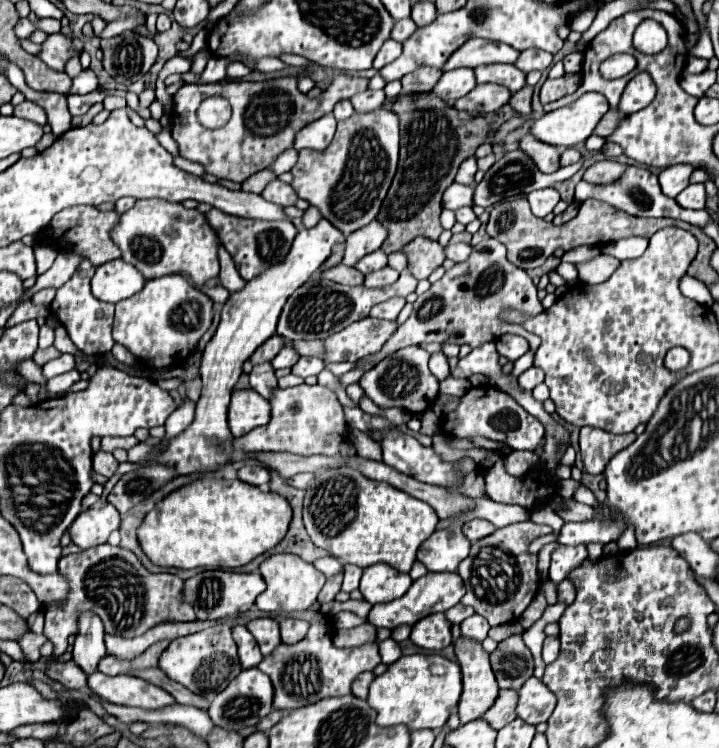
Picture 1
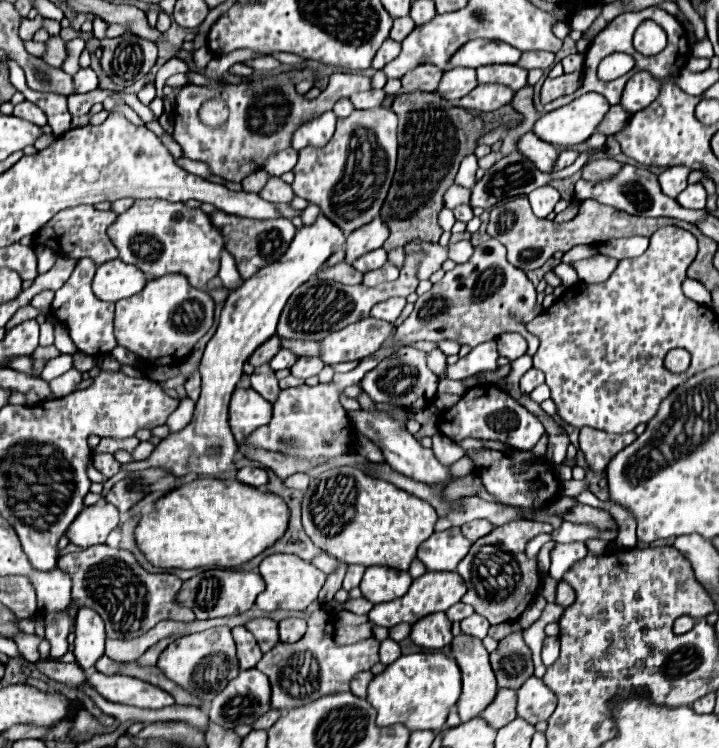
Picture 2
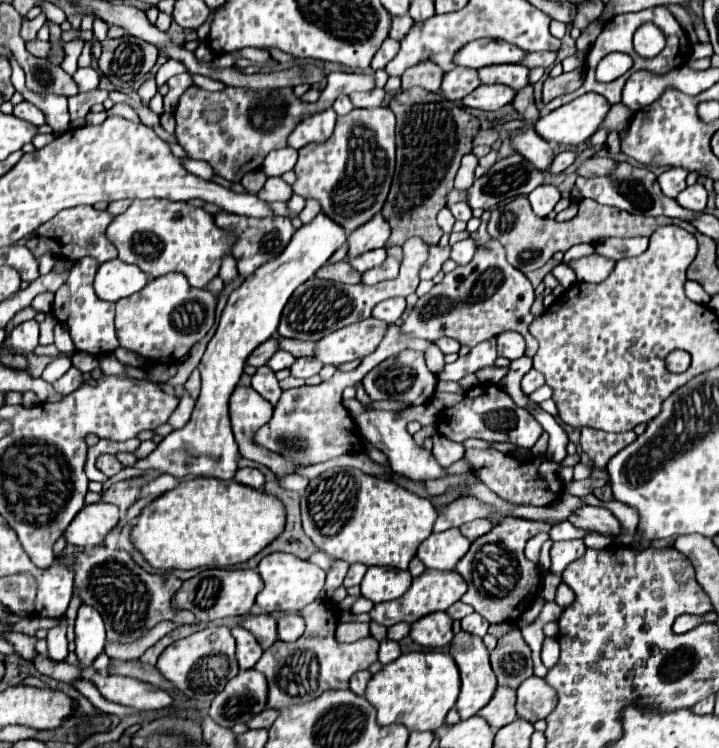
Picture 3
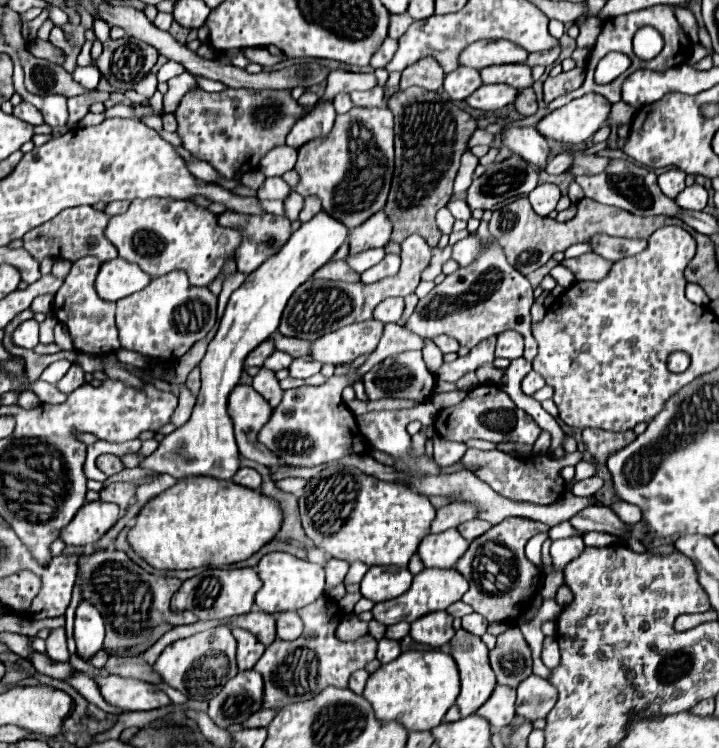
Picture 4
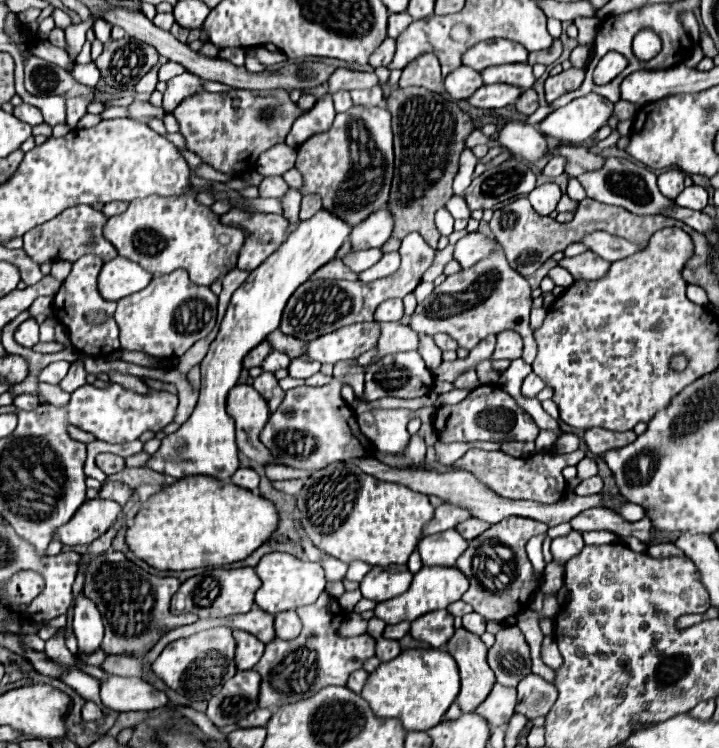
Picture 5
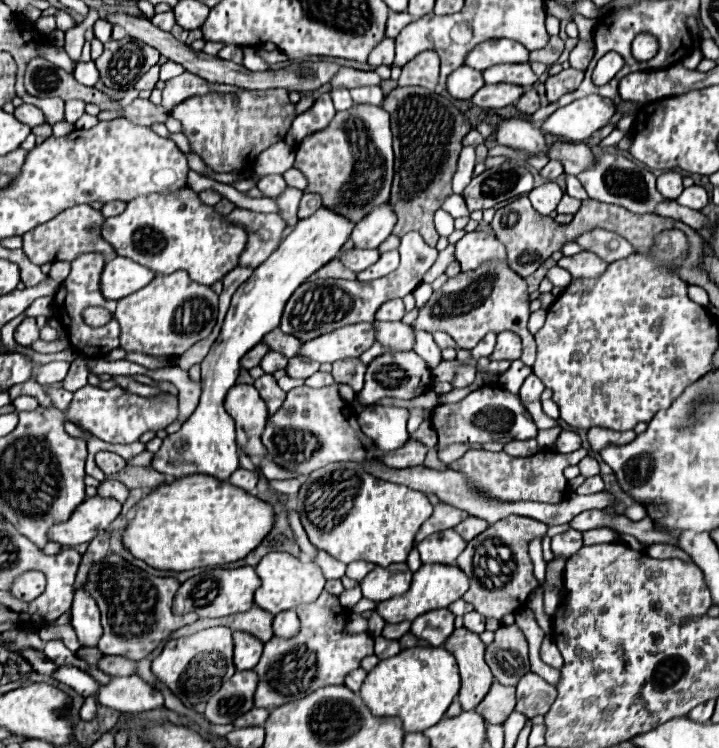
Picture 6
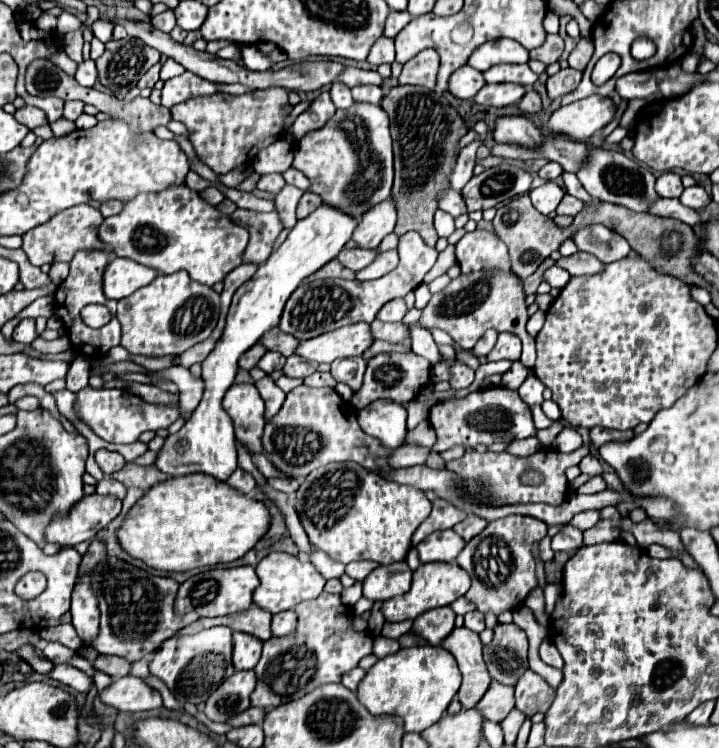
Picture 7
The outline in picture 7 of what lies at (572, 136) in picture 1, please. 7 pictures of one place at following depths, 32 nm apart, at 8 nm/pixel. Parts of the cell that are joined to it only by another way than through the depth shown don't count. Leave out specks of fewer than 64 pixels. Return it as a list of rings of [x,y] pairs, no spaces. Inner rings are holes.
[[[592,94],[558,108],[542,128],[552,134],[566,136],[568,140],[584,142],[586,138],[600,132],[614,118],[614,114],[616,104],[612,98]]]

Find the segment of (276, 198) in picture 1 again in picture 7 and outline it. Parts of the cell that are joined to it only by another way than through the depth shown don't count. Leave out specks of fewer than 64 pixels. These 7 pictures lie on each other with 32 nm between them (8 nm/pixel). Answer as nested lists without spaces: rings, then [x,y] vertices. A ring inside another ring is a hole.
[[[272,174],[272,176],[262,176],[258,180],[258,190],[264,190],[264,192],[270,192],[270,194],[278,194],[282,188],[286,186],[282,174]]]

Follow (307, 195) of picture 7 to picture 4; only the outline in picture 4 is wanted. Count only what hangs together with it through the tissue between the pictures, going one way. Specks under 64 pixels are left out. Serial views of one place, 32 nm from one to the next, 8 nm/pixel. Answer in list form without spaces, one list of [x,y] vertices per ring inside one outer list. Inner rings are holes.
[[[310,196],[310,198],[304,200],[304,208],[302,208],[302,212],[300,212],[300,220],[302,220],[302,222],[312,220],[320,210],[322,210],[322,208],[320,208],[320,200]]]

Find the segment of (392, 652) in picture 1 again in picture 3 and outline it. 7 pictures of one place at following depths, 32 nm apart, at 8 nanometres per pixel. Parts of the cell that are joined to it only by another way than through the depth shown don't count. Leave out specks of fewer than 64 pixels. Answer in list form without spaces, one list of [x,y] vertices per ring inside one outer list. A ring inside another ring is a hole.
[[[384,640],[384,642],[380,642],[378,658],[380,658],[382,664],[388,664],[388,662],[396,660],[398,656],[400,656],[400,646],[398,646],[398,642],[394,642],[394,640]]]

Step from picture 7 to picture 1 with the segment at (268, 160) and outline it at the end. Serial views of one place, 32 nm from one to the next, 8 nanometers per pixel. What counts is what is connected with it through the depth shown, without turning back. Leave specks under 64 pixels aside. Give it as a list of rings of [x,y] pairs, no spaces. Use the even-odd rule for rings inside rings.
[[[290,148],[290,150],[282,152],[282,154],[270,164],[270,168],[272,168],[276,174],[284,174],[284,172],[290,172],[290,170],[292,170],[292,166],[296,164],[296,160],[298,160],[298,152],[296,152],[294,148]]]

